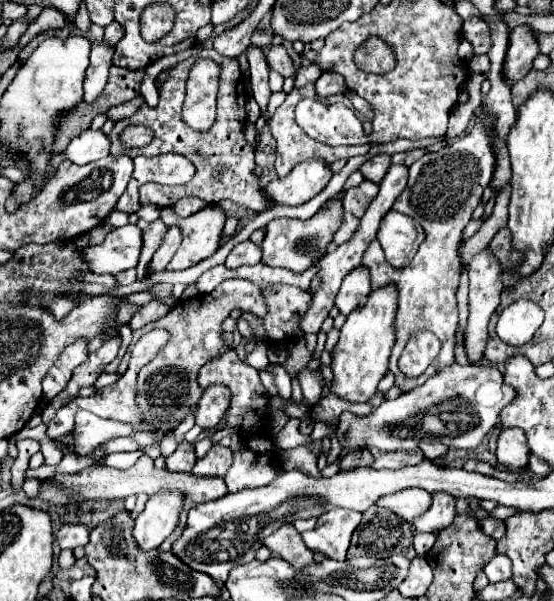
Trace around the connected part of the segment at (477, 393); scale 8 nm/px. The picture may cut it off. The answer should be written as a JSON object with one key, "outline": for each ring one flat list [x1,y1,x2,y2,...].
{"outline":[[451,364,449,368,445,368,445,370,437,372,435,376,431,376,423,386,417,386,417,388,413,388,411,392,405,392,405,394,401,394,401,396,395,398,395,400,385,400,371,416,355,416,355,414,351,414,351,412,343,412,341,418,339,418,341,424,339,424,339,428,337,428,335,434,339,436,339,440,341,440,341,444,343,444,343,452,353,450,353,448,349,446,349,436,359,436,359,440,365,438,367,442,369,442,369,436,375,436,375,438,373,438,375,444,367,444,367,448,373,446,373,448,383,450,383,452,393,452,393,450,407,450,407,452,413,452,413,450,419,448,419,442,421,442,421,440,423,440,423,442,425,442,425,440,427,440,427,442,435,440,433,436,423,436,423,438,419,436,419,438,415,438,413,432,415,432,415,428,417,428,417,424,419,424,421,414,425,414,431,406,435,406,435,404,439,404,439,402,443,402,443,400,449,400,449,398,453,398,453,396,463,398,465,402,469,402,469,404,475,408,475,412,479,414,479,424,475,426,475,430,467,430,467,432,459,434,457,438,445,436,445,438,441,438,441,440,443,440,449,448,473,450,473,448,477,448,477,446,483,442,483,438,487,436,487,432,495,428,501,410,503,410,507,404,511,404,511,402,517,400,517,390,505,382,505,378,503,378,503,374,497,370,497,366,491,366,491,364,489,364,489,366,487,366,487,364,467,364,467,366]]}

